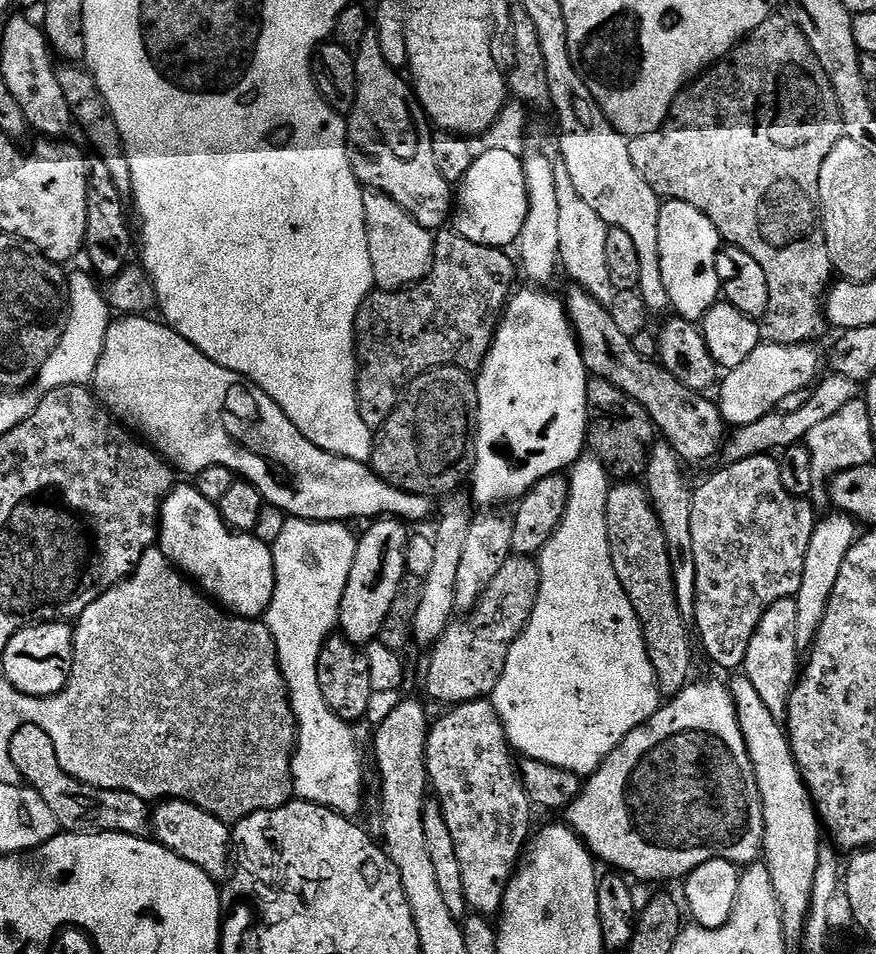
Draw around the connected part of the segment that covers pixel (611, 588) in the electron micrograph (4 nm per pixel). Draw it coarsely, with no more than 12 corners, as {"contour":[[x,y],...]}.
{"contour":[[570,469],[490,697],[521,757],[591,776],[660,709],[614,574],[608,469]]}

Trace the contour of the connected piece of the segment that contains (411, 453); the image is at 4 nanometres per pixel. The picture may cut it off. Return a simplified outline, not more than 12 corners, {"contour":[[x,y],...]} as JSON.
{"contour":[[463,368],[409,384],[375,433],[390,486],[444,498],[471,477],[478,390]]}

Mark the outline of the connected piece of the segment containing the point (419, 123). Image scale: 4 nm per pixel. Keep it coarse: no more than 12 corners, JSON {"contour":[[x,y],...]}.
{"contour":[[375,31],[354,55],[346,116],[354,174],[423,228],[454,188],[433,125]]}

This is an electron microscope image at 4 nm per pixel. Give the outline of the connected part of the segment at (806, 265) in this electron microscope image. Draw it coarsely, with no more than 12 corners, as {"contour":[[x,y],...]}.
{"contour":[[773,14],[628,141],[661,201],[770,282],[812,344],[834,280],[820,171],[845,139],[806,34]]}

